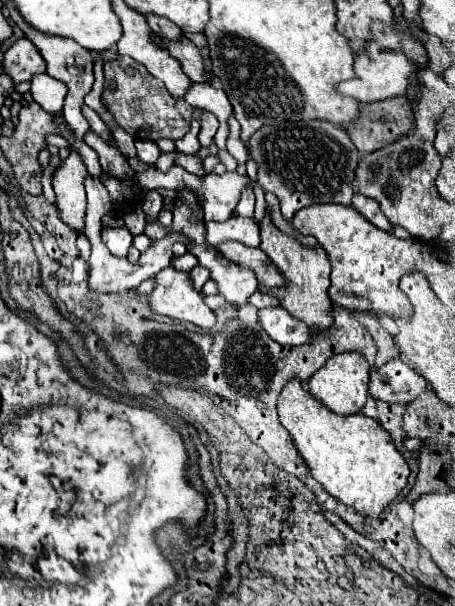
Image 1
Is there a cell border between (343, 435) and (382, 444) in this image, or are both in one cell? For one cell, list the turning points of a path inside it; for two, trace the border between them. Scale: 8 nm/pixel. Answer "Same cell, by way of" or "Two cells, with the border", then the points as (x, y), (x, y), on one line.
Same cell, by way of (367, 453)

